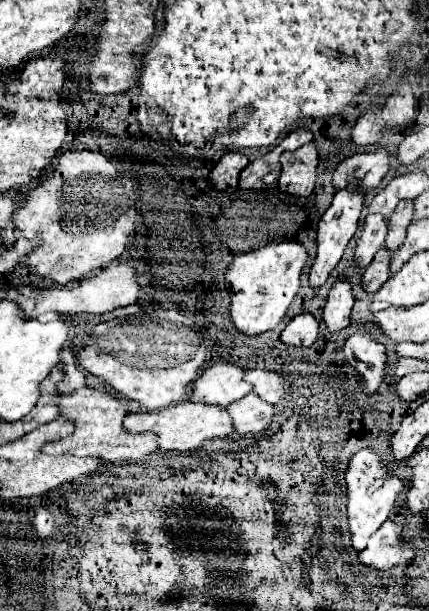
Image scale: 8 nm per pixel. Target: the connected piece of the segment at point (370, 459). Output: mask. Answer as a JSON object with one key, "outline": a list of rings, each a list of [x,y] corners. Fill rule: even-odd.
{"outline":[[[368,447],[352,455],[344,473],[344,481],[346,481],[346,497],[348,497],[346,517],[348,517],[350,545],[354,551],[360,553],[368,545],[372,533],[376,533],[382,527],[382,523],[388,519],[390,511],[394,509],[398,493],[404,491],[404,483],[396,477],[390,477],[384,465],[378,461],[378,455]]]}

